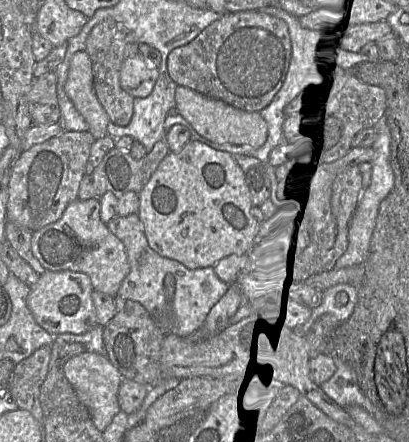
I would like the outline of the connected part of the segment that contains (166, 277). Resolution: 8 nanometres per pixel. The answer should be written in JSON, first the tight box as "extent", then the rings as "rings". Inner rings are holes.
{"extent":[107,213,229,337],"rings":[[[138,213],[125,217],[116,216],[107,224],[107,227],[124,244],[130,266],[117,296],[137,301],[153,314],[168,303],[168,290],[172,280],[172,283],[176,285],[176,292],[172,301],[174,327],[170,333],[187,337],[200,329],[211,308],[229,288],[229,284],[216,275],[214,267],[190,269],[176,260],[158,254],[148,244]]]}

